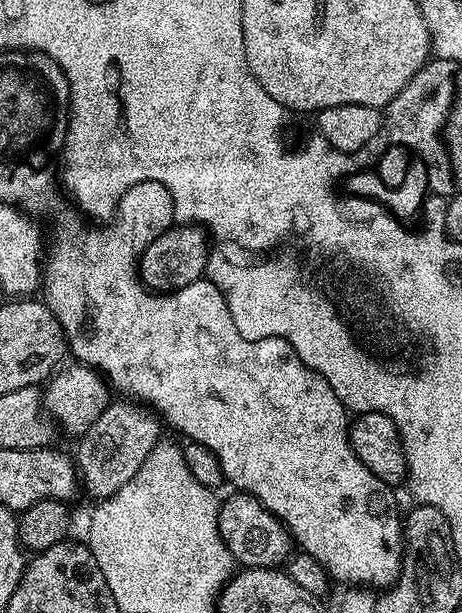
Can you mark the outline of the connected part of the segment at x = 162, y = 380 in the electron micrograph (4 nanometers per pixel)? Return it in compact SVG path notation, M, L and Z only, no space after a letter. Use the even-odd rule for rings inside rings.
M148 180L145 184L135 184L134 186L130 186L130 190L123 196L122 199L120 199L120 206L117 208L114 222L112 222L116 224L109 223L107 226L96 226L100 228L87 228L84 224L64 224L57 230L56 245L52 248L52 260L45 259L42 264L42 293L44 292L44 295L42 296L47 303L49 310L54 314L54 318L58 318L58 322L62 326L67 351L71 353L71 355L73 352L73 354L77 356L75 359L79 361L81 365L88 365L89 368L96 369L100 375L103 376L104 380L106 380L107 383L115 389L115 391L117 388L117 390L121 392L121 394L119 394L121 397L127 398L129 401L133 402L143 402L149 409L154 410L156 416L158 416L159 419L167 425L167 427L169 424L174 431L181 432L181 434L185 436L183 438L185 441L193 444L201 444L202 446L209 448L209 450L216 455L218 462L222 466L225 481L227 481L229 485L233 484L231 486L233 489L242 492L249 492L251 496L258 498L258 502L262 502L262 506L266 506L266 510L270 510L280 521L284 523L284 527L291 532L293 541L299 545L302 551L315 558L315 560L328 571L329 577L331 577L335 583L337 580L338 583L344 584L343 586L367 586L372 590L391 588L399 578L400 566L404 562L404 526L402 523L402 508L400 512L399 506L396 505L396 496L392 493L395 491L393 491L390 485L386 482L382 482L382 478L378 478L374 474L370 474L368 467L366 467L366 465L364 465L364 463L362 463L354 454L352 443L348 441L348 430L350 427L349 413L346 411L344 403L342 403L338 398L338 394L326 382L326 378L322 378L317 372L312 372L308 369L308 367L300 361L298 354L290 346L290 342L286 342L280 336L271 336L270 338L262 338L261 340L247 340L246 338L242 338L242 334L238 334L238 326L234 326L234 318L230 318L230 310L226 306L226 298L218 290L218 286L214 286L207 279L201 278L196 280L190 286L180 288L177 292L173 292L171 294L157 294L144 287L144 283L140 280L140 274L138 271L139 258L146 250L146 246L150 246L150 242L154 242L154 238L158 238L162 235L167 228L173 227L175 218L176 207L174 206L174 198L170 194L170 190L166 190L166 186L162 182L158 182L157 180Z

